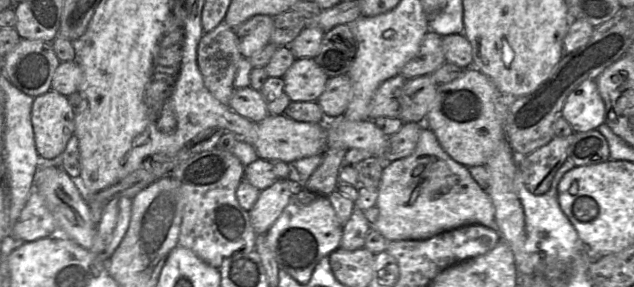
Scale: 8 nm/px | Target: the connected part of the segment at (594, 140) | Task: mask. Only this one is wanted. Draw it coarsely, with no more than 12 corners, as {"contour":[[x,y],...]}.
{"contour":[[598,129],[574,133],[568,156],[576,166],[610,159]]}

